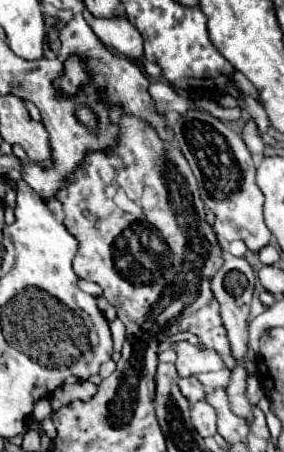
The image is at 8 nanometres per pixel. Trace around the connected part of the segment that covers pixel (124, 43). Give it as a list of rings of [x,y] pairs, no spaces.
[[[97,19],[89,21],[89,27],[101,39],[101,43],[117,49],[123,57],[131,61],[143,59],[143,37],[139,31],[135,31],[135,27],[131,27],[129,19]]]

